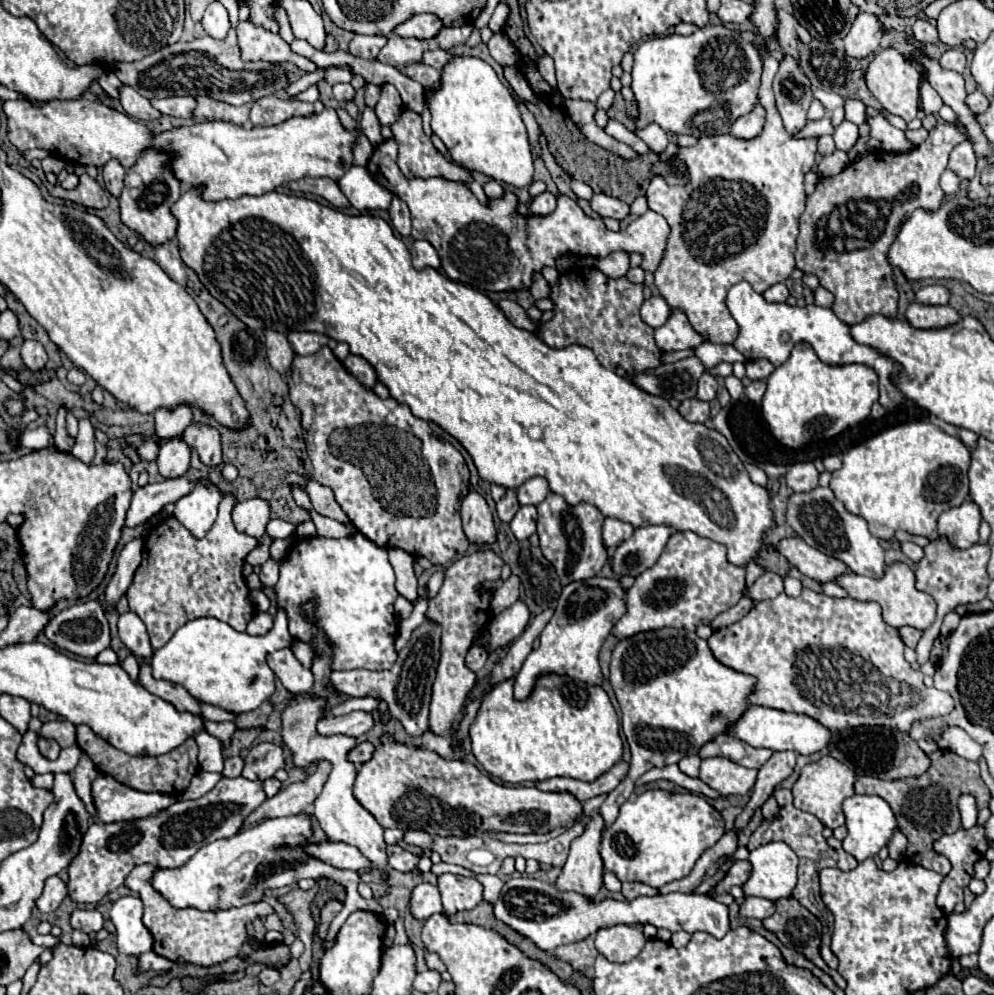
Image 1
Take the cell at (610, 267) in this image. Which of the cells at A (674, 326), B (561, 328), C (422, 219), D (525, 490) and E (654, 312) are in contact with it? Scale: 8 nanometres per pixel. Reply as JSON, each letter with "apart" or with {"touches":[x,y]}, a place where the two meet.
{"A":"apart","B":{"touches":[608,276]},"C":{"touches":[614,252]},"D":"apart","E":"apart"}

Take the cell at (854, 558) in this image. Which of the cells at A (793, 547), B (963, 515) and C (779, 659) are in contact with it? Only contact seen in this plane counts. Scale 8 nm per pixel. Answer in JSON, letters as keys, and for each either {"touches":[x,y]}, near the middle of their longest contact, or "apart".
{"A":{"touches":[823,552]},"B":"apart","C":"apart"}

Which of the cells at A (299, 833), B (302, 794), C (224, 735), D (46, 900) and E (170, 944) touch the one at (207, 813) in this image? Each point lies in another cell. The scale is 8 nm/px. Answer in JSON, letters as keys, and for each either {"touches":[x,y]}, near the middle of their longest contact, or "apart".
{"A":{"touches":[197,850]},"B":{"touches":[252,812]},"C":"apart","D":{"touches":[66,889]},"E":{"touches":[136,866]}}

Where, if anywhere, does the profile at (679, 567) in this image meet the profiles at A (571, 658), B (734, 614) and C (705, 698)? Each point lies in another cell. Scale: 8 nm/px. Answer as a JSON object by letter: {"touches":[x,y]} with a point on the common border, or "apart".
{"A":{"touches":[622,614]},"B":{"touches":[725,610]},"C":{"touches":[656,630]}}

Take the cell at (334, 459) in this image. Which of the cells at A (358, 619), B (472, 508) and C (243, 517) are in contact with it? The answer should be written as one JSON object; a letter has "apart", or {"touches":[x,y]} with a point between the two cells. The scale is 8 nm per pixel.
{"A":{"touches":[371,540]},"B":{"touches":[461,519]},"C":"apart"}

